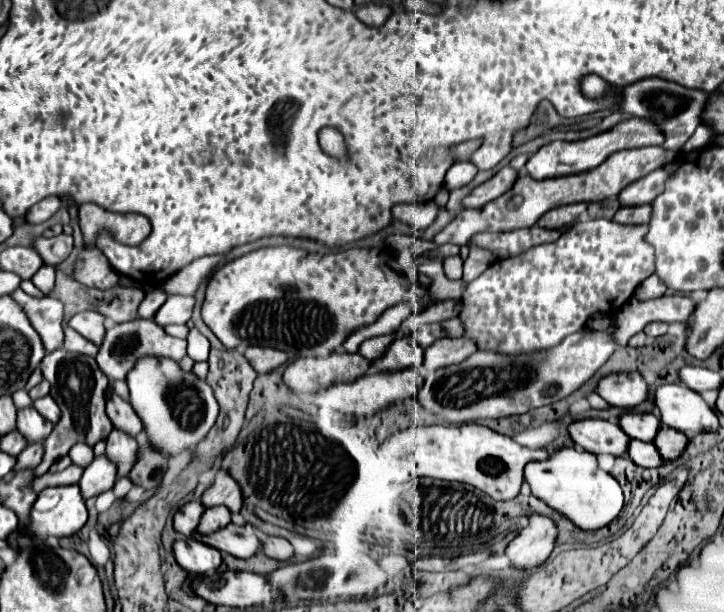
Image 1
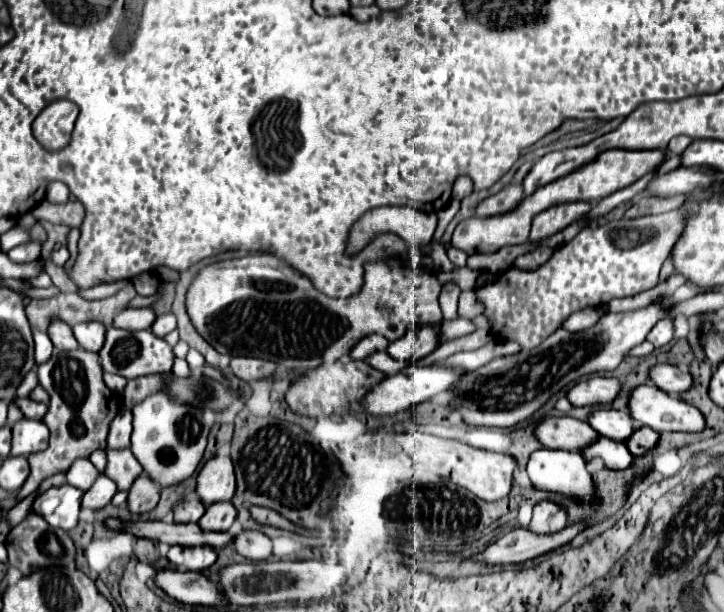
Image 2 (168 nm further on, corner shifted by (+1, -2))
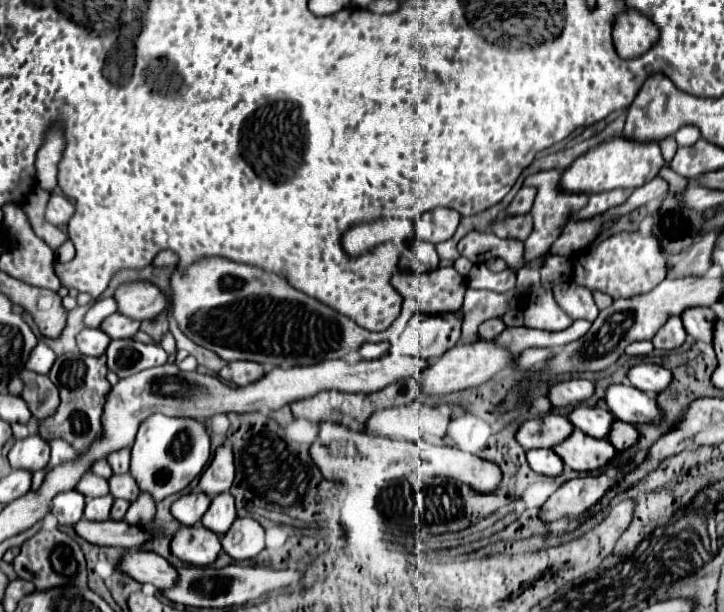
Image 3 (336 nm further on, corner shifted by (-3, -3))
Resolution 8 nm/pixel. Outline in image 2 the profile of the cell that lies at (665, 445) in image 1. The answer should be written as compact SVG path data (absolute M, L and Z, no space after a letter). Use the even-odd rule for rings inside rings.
M646 426L644 428L638 428L636 434L632 434L632 438L628 438L628 450L632 450L634 456L642 456L646 454L648 450L652 450L660 440L660 434L654 432L654 430L648 430Z

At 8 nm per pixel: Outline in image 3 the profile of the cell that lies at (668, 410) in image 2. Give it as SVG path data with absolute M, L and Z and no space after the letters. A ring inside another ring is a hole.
M610 385L606 389L604 401L608 405L608 411L618 421L642 425L642 423L654 423L662 419L656 401L644 395L642 391L636 391L630 385Z

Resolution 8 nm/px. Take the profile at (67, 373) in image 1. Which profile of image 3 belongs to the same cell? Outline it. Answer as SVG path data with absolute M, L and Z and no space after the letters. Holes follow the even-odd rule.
M80 351L60 355L54 361L48 377L58 387L62 403L52 417L38 423L40 435L44 435L48 439L50 437L64 439L76 451L84 451L84 447L88 447L88 443L92 443L92 439L96 439L96 435L100 435L100 415L104 409L104 395L110 389L106 371L108 369L106 369L104 355L102 357L86 357L86 355L80 355Z

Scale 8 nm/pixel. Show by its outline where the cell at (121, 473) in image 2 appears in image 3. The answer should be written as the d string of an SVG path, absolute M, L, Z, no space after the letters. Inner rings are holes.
M130 473L126 475L118 475L118 477L110 477L110 493L116 499L126 499L126 501L136 501L136 497L140 495L140 489L136 487L136 481L130 477Z

